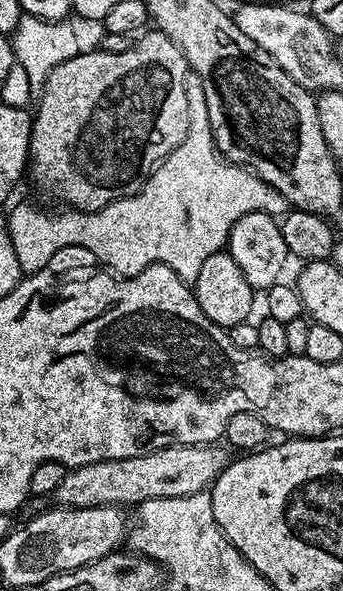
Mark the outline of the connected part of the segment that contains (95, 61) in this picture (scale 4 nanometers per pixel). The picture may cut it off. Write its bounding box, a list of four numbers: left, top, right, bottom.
[28,31,191,210]

